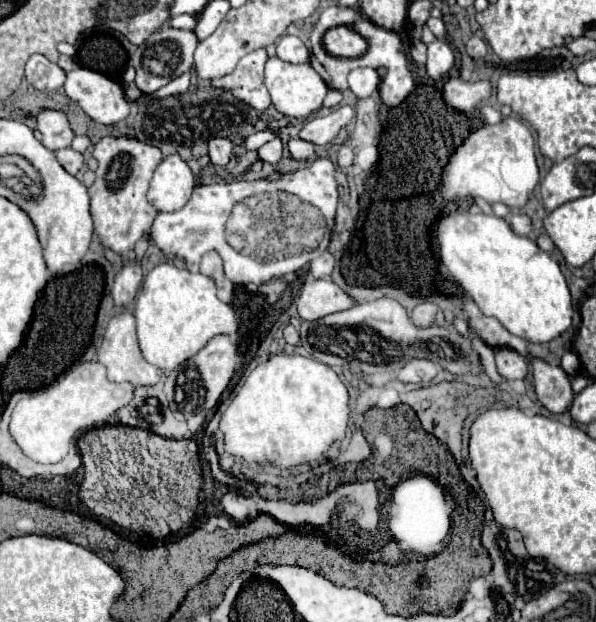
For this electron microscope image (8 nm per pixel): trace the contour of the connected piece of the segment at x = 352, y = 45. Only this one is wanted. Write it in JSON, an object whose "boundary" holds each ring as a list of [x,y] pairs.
{"boundary":[[[348,25],[328,29],[322,37],[322,45],[334,57],[360,57],[368,49],[368,41]]]}

